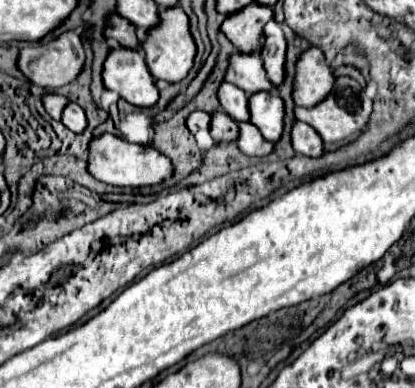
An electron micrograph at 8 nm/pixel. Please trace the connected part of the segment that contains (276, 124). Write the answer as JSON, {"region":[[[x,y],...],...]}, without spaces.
{"region":[[[275,91],[249,95],[251,123],[259,127],[267,141],[277,141],[283,131],[283,101]]]}

